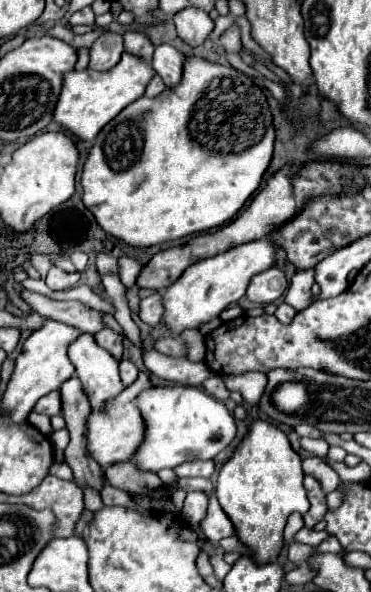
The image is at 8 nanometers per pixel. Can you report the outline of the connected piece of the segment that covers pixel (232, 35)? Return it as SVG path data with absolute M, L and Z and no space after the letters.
M231 26L219 40L219 44L227 50L227 52L241 52L241 34L239 34L239 26Z

